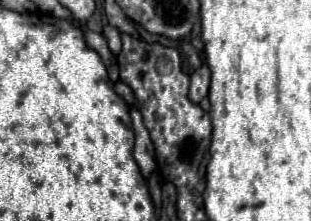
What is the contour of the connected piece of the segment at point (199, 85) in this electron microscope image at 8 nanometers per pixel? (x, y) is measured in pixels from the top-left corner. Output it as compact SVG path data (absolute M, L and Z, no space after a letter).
M203 64L199 70L193 72L191 76L191 88L189 88L189 98L199 104L207 94L209 94L209 80L211 78L211 72L207 68L207 64Z

